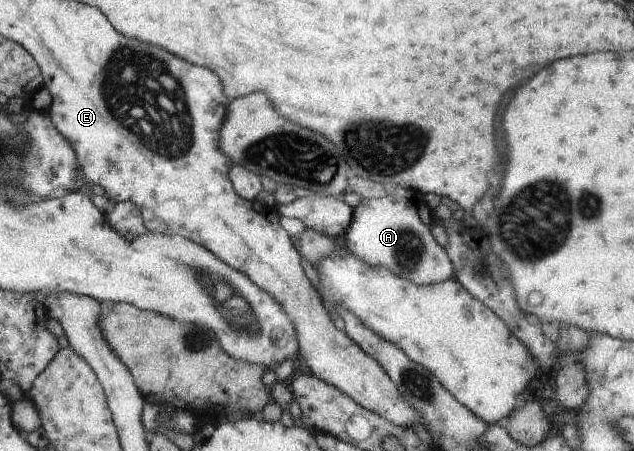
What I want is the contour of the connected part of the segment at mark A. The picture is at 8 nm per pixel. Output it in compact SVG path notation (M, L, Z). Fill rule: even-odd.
M399 187L391 188L389 194L383 198L362 199L361 203L352 210L353 219L341 241L346 250L372 268L382 266L396 277L408 280L419 286L439 284L454 278L454 268L447 256L446 249L435 241L432 235L432 225L425 223L419 215L417 200L412 198L411 190Z

